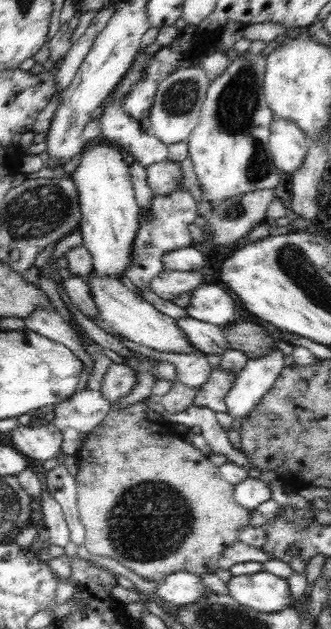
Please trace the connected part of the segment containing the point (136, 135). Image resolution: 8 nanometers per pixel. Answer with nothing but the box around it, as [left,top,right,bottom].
[100,99,168,167]

